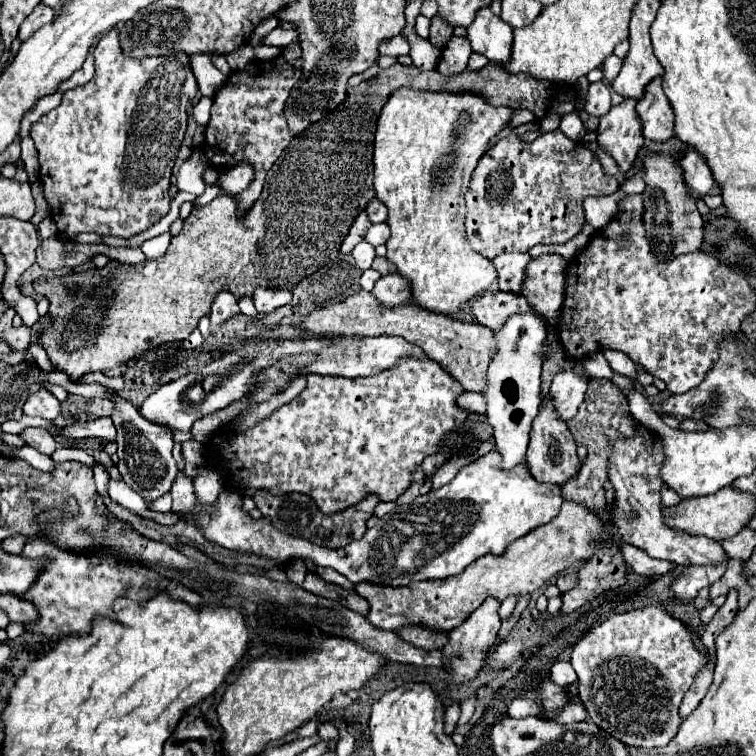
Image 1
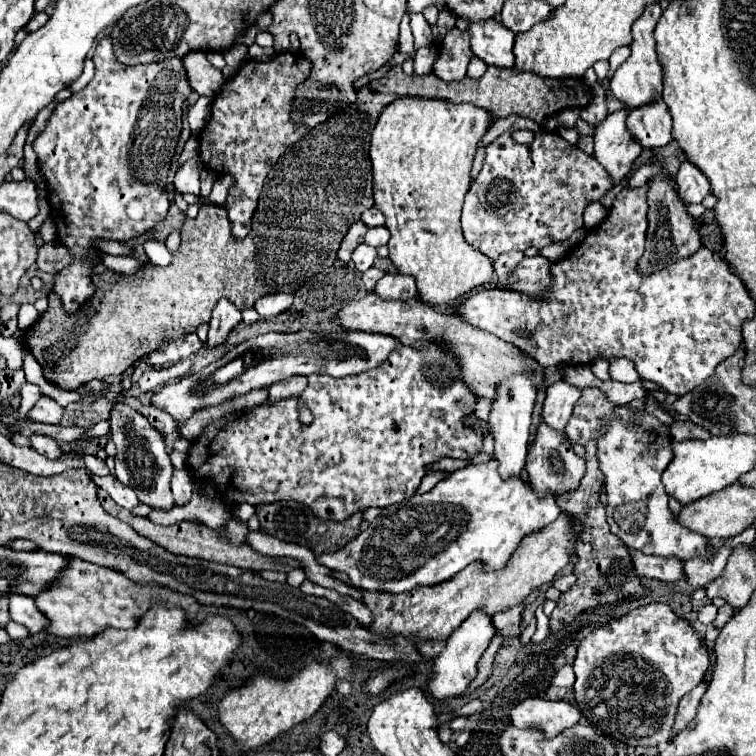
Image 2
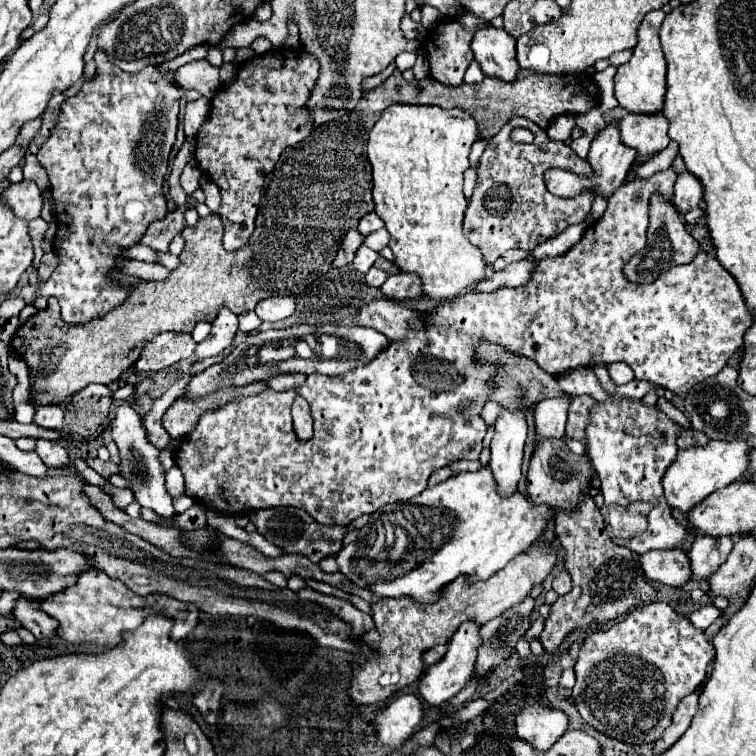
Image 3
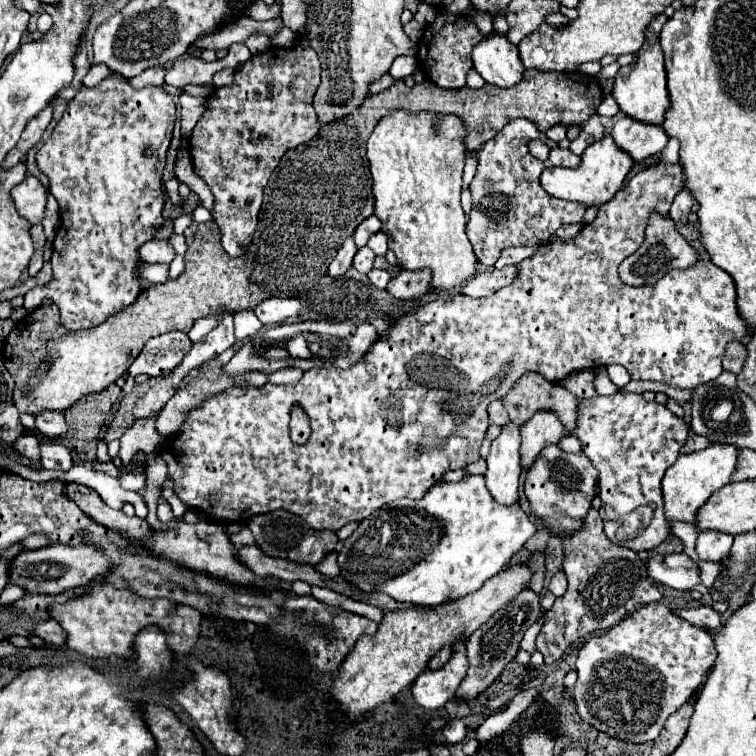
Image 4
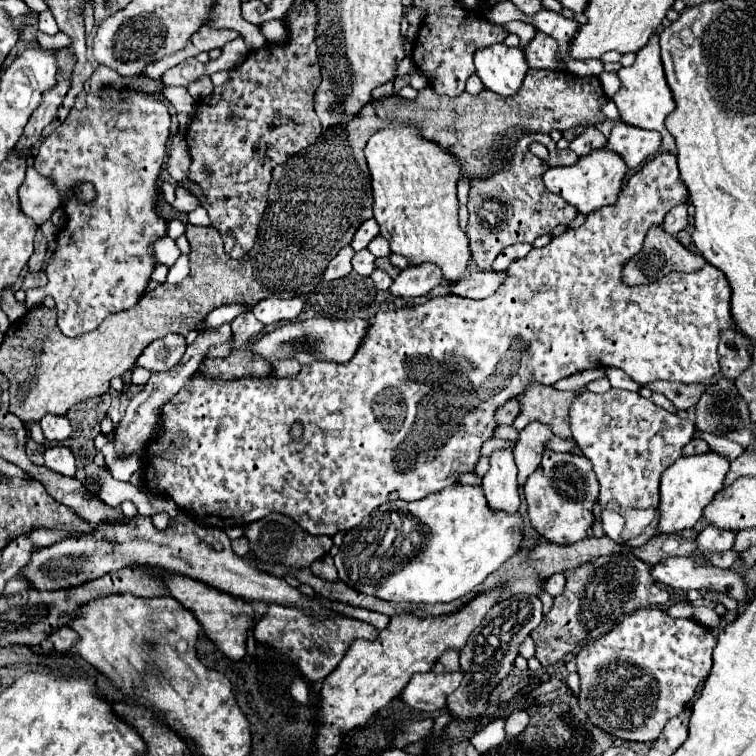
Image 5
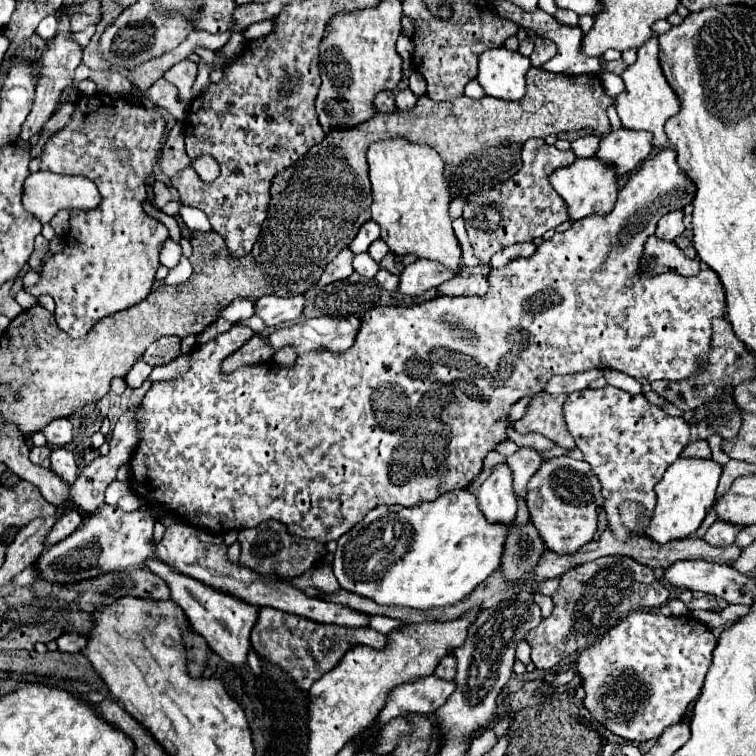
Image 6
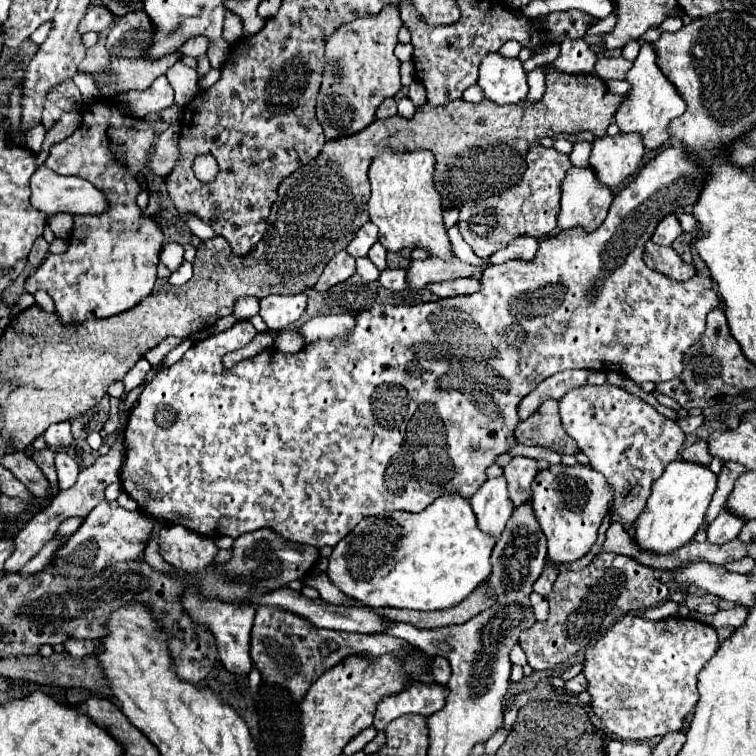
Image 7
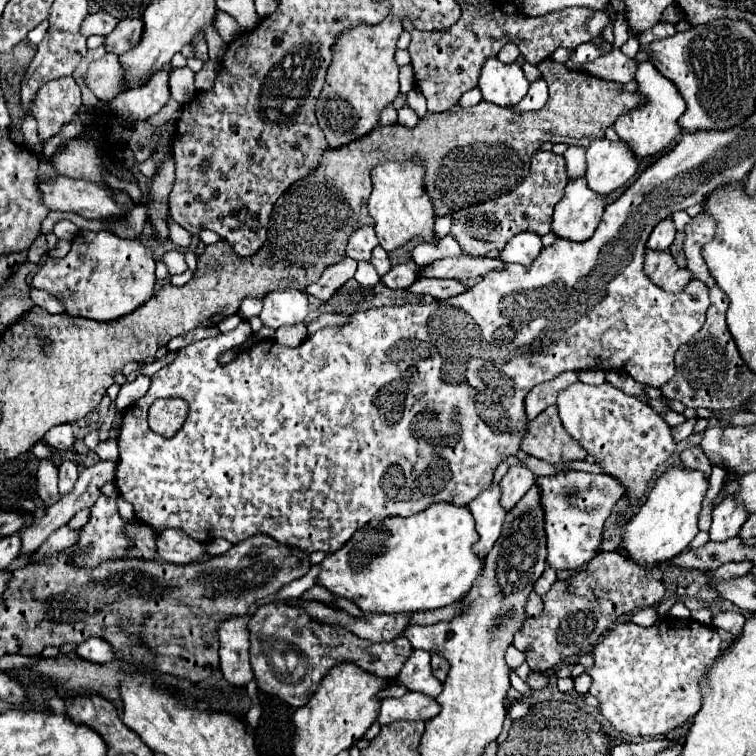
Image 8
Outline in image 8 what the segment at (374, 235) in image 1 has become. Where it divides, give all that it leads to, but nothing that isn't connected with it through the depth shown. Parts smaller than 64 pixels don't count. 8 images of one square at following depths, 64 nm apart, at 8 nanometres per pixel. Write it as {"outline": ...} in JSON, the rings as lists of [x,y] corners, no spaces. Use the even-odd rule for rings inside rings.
{"outline":[[[376,246],[376,248],[374,248],[374,252],[372,252],[372,266],[376,268],[378,276],[388,274],[388,270],[392,268],[392,266],[390,266],[390,260],[388,260],[388,252],[386,252],[386,250],[382,250],[380,246]]]}

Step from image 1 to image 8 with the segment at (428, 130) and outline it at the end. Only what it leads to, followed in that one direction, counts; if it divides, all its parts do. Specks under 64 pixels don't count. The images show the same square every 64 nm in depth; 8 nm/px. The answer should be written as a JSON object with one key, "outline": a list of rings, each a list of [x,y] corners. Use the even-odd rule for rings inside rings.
{"outline":[[[384,162],[372,172],[374,190],[368,200],[368,212],[376,220],[376,236],[380,246],[390,252],[404,246],[408,240],[422,236],[426,242],[434,238],[434,210],[424,190],[424,166],[414,162]]]}

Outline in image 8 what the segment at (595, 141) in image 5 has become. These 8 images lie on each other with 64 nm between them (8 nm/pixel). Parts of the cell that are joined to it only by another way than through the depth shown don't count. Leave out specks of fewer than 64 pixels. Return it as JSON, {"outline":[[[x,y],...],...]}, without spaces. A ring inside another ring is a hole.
{"outline":[[[568,146],[564,152],[564,162],[566,162],[566,176],[568,180],[574,178],[582,178],[584,170],[586,170],[586,158],[584,158],[586,150],[578,148],[578,146]]]}

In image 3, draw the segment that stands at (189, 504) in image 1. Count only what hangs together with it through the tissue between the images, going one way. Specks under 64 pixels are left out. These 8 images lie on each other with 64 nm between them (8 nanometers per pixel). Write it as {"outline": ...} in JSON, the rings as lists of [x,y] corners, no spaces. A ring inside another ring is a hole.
{"outline":[[[176,466],[166,472],[166,490],[172,498],[178,498],[184,494],[184,478]]]}

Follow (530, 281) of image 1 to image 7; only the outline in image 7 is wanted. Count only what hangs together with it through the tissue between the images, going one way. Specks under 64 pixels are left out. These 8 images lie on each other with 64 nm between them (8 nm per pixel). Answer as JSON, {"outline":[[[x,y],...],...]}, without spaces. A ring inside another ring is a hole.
{"outline":[[[458,278],[458,280],[444,280],[444,282],[432,282],[426,286],[434,296],[446,298],[446,296],[464,296],[474,294],[480,290],[480,282],[476,278]]]}

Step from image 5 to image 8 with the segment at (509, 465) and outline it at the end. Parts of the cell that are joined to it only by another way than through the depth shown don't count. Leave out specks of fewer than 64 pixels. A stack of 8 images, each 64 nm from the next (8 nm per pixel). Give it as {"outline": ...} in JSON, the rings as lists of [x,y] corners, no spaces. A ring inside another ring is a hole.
{"outline":[[[492,484],[490,490],[484,490],[474,502],[470,502],[468,510],[476,520],[476,532],[480,536],[474,544],[474,554],[486,558],[486,554],[492,550],[494,542],[500,536],[502,522],[506,516],[506,510],[498,506],[498,484]]]}

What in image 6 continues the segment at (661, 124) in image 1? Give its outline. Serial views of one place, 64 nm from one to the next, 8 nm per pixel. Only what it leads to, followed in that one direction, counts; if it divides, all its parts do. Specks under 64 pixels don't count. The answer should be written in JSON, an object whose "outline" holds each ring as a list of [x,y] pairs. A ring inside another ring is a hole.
{"outline":[[[620,128],[602,138],[594,158],[602,164],[612,164],[616,176],[634,172],[652,152],[650,134]]]}

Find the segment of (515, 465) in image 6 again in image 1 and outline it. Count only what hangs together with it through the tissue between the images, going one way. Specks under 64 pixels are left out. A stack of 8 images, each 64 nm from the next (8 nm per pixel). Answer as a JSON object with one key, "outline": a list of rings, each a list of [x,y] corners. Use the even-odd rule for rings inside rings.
{"outline":[[[572,370],[554,376],[550,384],[550,398],[554,398],[554,410],[560,420],[568,422],[570,418],[574,418],[578,406],[582,404],[586,386],[586,378],[576,376]]]}

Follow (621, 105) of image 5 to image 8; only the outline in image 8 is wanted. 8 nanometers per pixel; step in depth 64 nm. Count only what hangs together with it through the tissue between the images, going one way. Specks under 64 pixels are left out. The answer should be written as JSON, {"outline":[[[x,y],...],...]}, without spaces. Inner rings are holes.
{"outline":[[[642,62],[642,66],[638,66],[636,82],[640,84],[638,92],[646,98],[646,104],[640,106],[638,110],[632,110],[630,114],[618,118],[618,122],[614,124],[614,130],[616,130],[618,138],[630,146],[634,156],[638,160],[644,160],[644,158],[654,156],[660,150],[664,150],[682,132],[682,128],[678,126],[678,118],[684,114],[686,104],[682,102],[674,84],[670,80],[662,78],[662,74],[658,74],[654,70],[652,62]]]}

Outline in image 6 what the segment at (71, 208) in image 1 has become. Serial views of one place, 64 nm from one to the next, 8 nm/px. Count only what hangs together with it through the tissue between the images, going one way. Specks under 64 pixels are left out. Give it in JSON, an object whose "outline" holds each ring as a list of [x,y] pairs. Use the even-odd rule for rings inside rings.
{"outline":[[[94,96],[94,98],[80,98],[74,110],[72,122],[52,136],[42,152],[42,170],[56,172],[56,174],[74,174],[74,176],[84,176],[92,180],[100,194],[102,194],[102,204],[94,210],[80,212],[72,210],[70,212],[70,232],[66,236],[66,246],[62,252],[54,254],[48,258],[40,270],[40,280],[36,286],[24,288],[32,296],[40,294],[50,294],[56,302],[56,322],[60,330],[64,330],[70,336],[82,336],[82,332],[88,332],[100,318],[116,314],[120,310],[126,310],[138,302],[142,302],[156,280],[156,270],[160,266],[158,262],[158,252],[168,238],[168,230],[162,222],[150,218],[142,210],[142,200],[146,200],[146,176],[152,172],[152,166],[158,158],[162,138],[164,138],[164,120],[160,118],[160,112],[156,108],[148,110],[142,106],[134,104],[124,104],[128,108],[128,114],[124,120],[118,116],[118,108],[112,106],[112,110],[104,110],[102,106],[104,96]],[[116,118],[116,122],[114,122]],[[120,154],[128,154],[122,158]]]}

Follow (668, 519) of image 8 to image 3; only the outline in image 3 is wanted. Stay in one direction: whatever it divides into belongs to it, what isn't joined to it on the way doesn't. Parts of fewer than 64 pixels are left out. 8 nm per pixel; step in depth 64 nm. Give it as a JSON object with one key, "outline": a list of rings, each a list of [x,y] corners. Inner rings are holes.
{"outline":[[[710,440],[706,446],[696,446],[688,450],[680,450],[678,458],[672,462],[672,466],[664,474],[664,496],[672,510],[680,510],[682,514],[688,514],[696,504],[700,504],[706,496],[716,492],[718,488],[724,488],[732,484],[734,480],[742,478],[748,466],[748,442],[722,442],[722,440]]]}

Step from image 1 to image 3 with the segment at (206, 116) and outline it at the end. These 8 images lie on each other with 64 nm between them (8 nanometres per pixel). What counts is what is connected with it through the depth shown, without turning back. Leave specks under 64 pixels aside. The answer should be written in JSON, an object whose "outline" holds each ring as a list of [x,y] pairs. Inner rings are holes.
{"outline":[[[200,96],[194,102],[186,102],[186,108],[184,108],[184,134],[186,134],[186,140],[194,138],[194,134],[198,132],[198,126],[202,126],[202,122],[206,120],[208,110],[210,110],[210,100],[206,96]]]}

